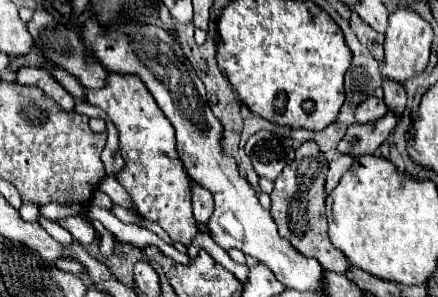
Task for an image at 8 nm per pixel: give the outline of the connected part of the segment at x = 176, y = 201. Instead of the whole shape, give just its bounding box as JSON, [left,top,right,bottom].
[86,71,200,245]

